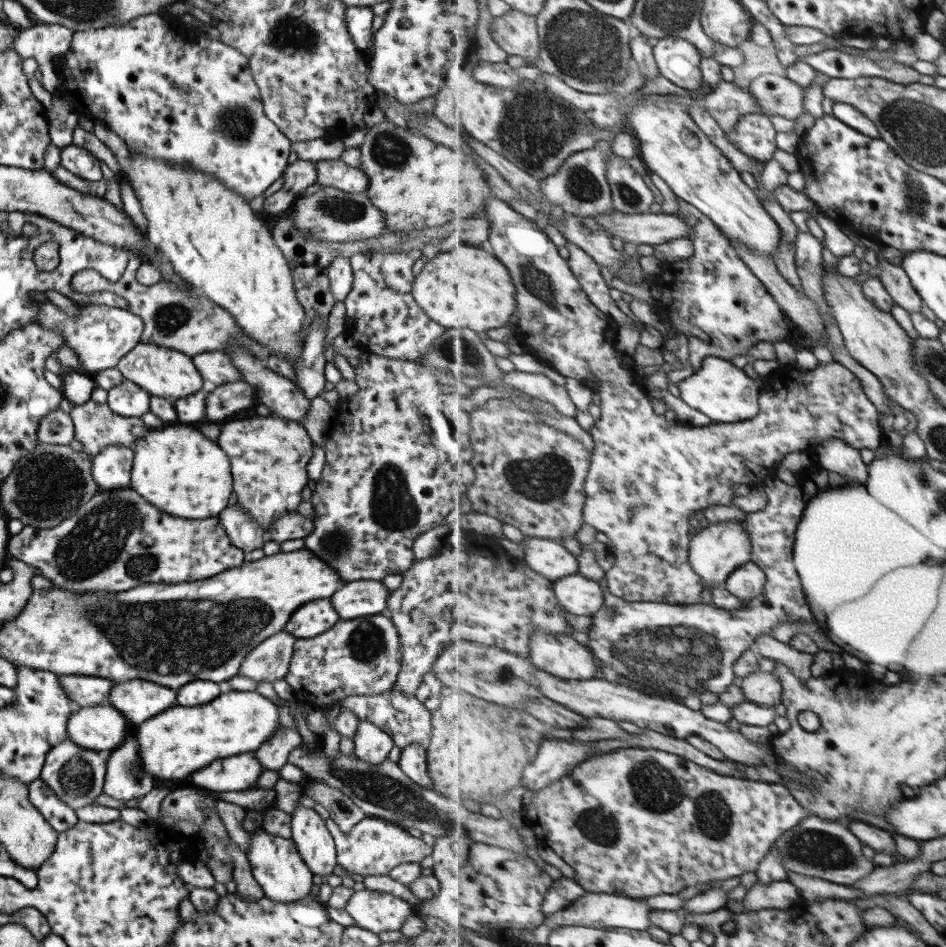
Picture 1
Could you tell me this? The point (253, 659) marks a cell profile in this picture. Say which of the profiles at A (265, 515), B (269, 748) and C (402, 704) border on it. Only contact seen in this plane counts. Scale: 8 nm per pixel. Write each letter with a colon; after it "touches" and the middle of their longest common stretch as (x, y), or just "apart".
A: apart
B: apart
C: apart

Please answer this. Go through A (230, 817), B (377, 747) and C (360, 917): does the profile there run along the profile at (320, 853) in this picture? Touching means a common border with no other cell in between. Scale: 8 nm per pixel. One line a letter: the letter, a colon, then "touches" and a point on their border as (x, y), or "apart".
A: apart
B: apart
C: apart

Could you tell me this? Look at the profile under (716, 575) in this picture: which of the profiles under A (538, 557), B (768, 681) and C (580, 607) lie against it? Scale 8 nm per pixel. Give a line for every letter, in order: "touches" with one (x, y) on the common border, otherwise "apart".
A: apart
B: apart
C: apart

